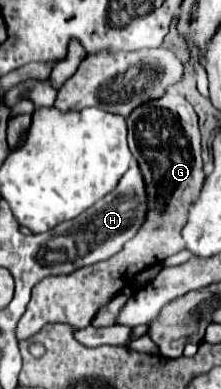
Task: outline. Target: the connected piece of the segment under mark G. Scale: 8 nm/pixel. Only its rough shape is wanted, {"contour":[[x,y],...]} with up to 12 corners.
{"contour":[[179,94],[139,106],[129,148],[147,220],[111,260],[33,288],[17,340],[85,328],[133,276],[185,248],[201,134]]}

